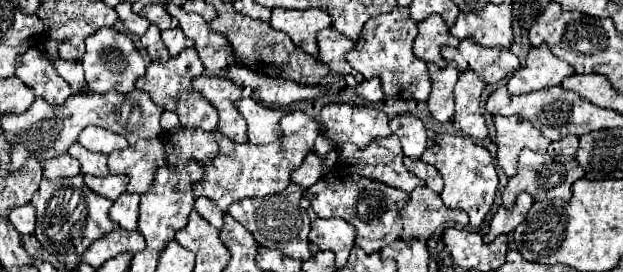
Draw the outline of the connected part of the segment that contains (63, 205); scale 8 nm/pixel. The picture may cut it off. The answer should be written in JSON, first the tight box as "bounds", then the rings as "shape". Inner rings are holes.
{"bounds":[30,174,118,254],"shape":[[[84,174],[54,180],[44,178],[30,204],[36,208],[38,214],[36,238],[50,254],[82,254],[94,240],[118,228],[118,224],[112,222],[108,216],[108,210],[114,202],[100,194],[94,194],[84,184]]]}

